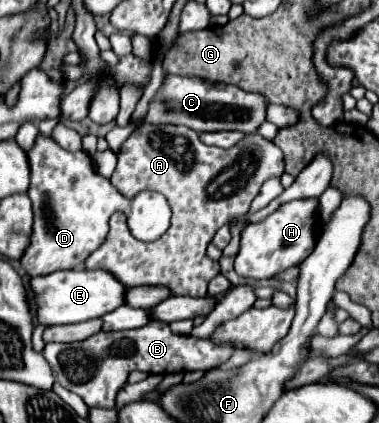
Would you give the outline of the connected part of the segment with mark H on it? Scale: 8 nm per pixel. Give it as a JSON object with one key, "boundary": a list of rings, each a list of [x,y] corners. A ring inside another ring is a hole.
{"boundary":[[[298,199],[280,205],[258,223],[248,223],[240,233],[240,251],[234,259],[234,271],[246,279],[272,279],[288,267],[300,265],[316,247],[318,199]]]}

